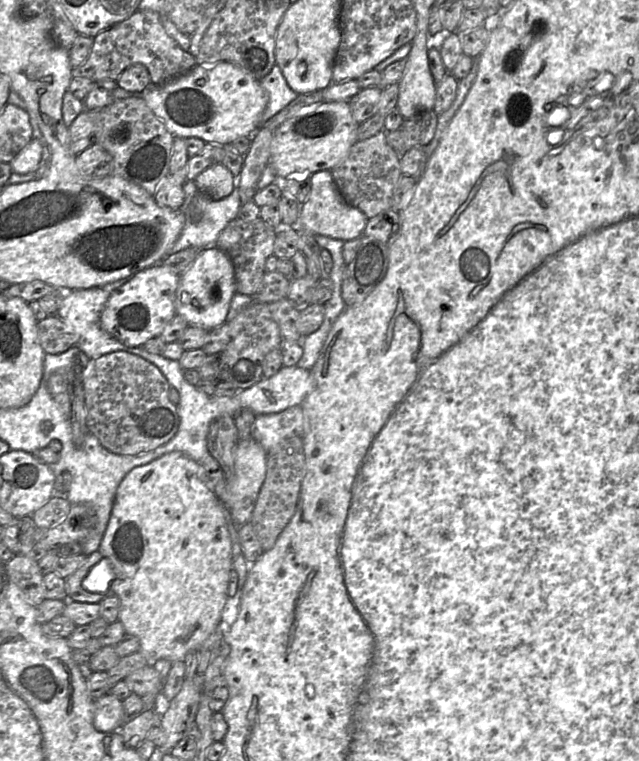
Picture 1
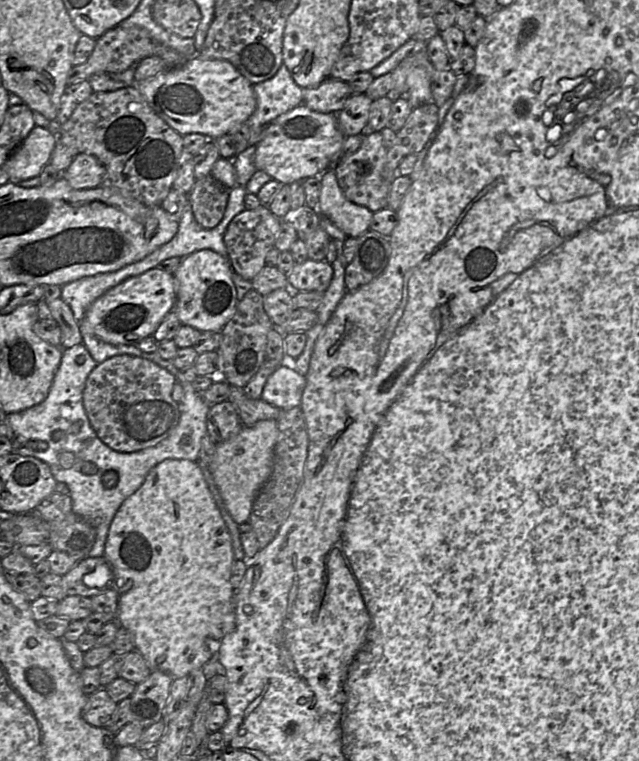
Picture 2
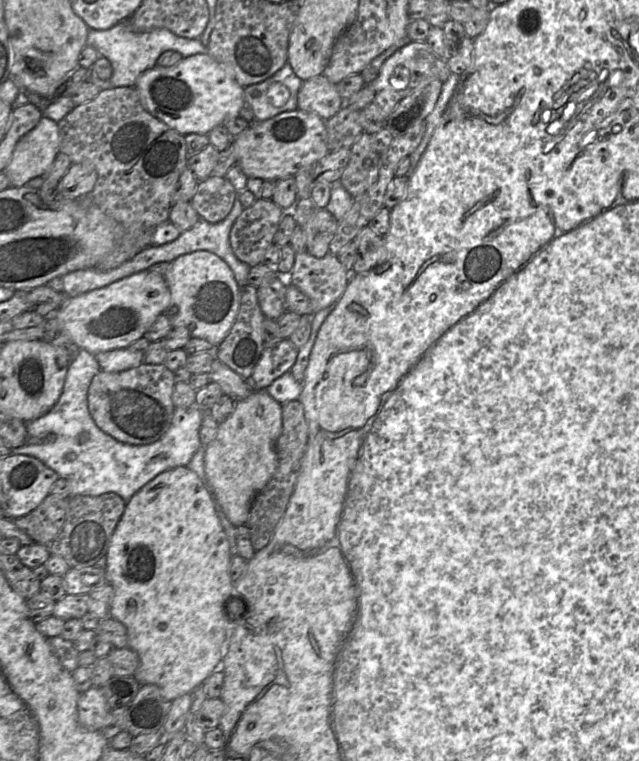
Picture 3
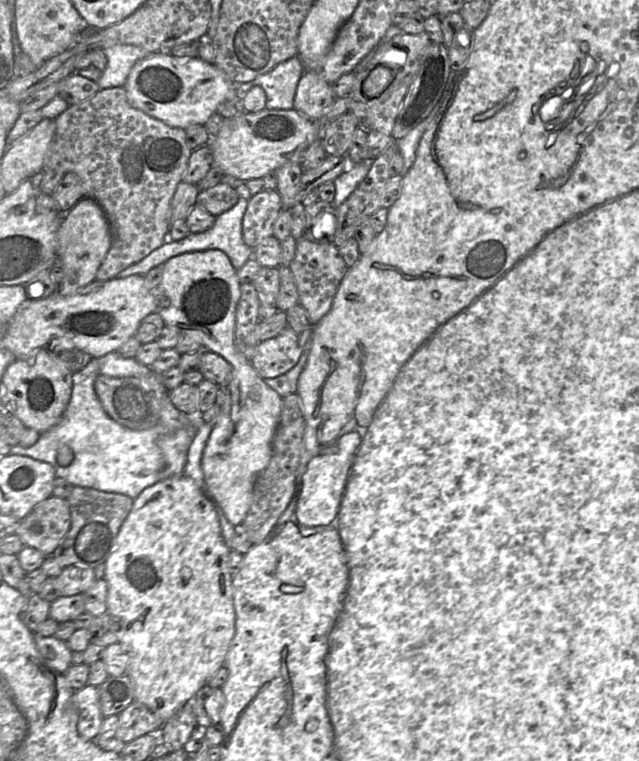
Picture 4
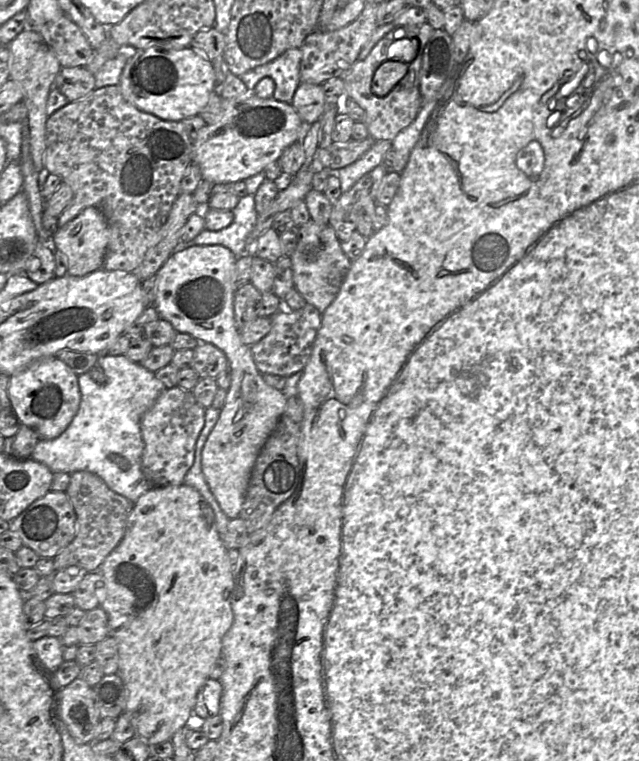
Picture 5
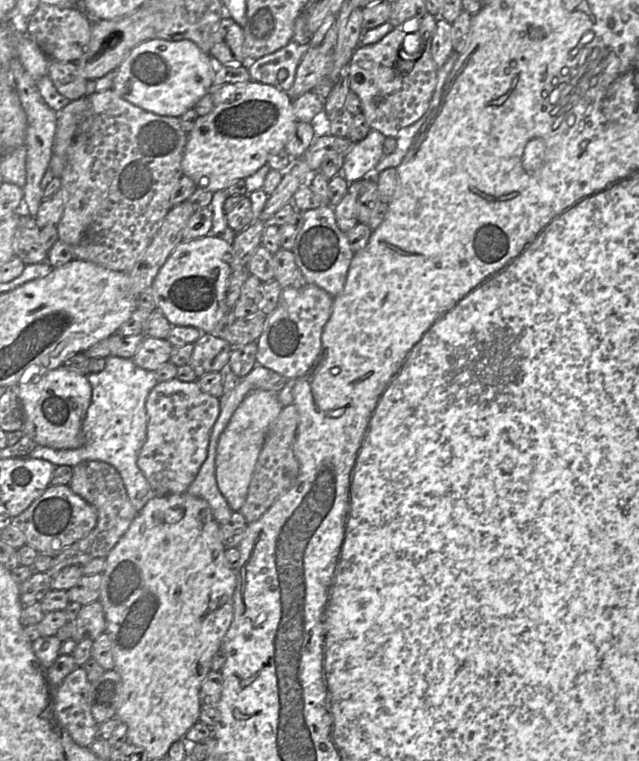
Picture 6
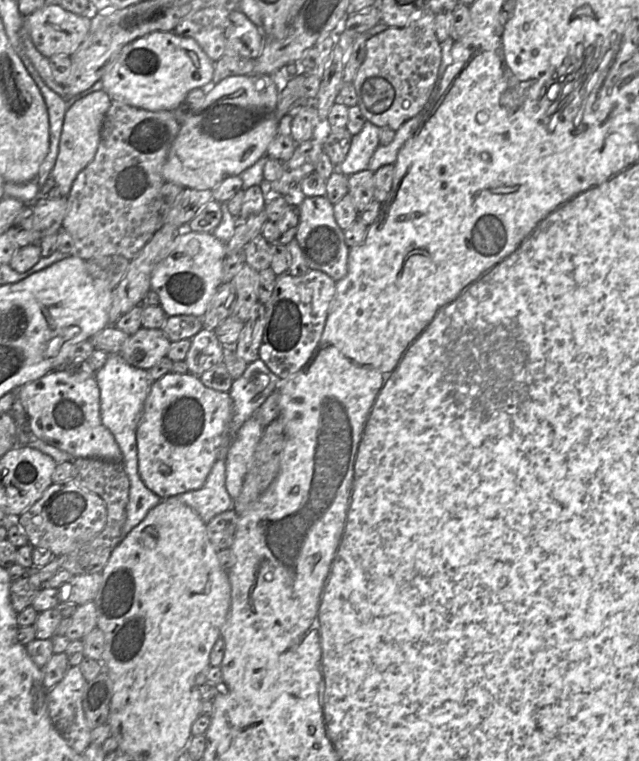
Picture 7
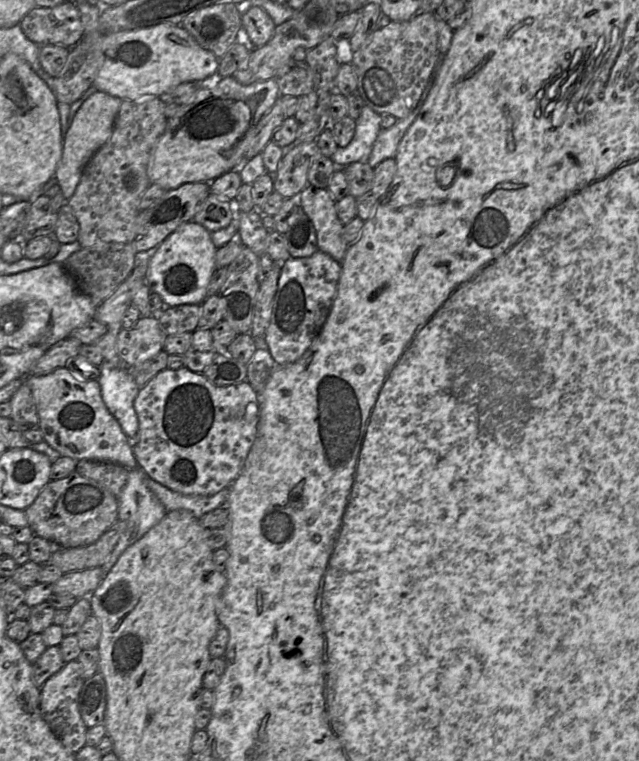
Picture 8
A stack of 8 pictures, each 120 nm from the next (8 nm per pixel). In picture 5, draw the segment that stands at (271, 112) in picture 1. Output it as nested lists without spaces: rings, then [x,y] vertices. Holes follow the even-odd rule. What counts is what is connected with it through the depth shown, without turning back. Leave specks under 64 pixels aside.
[[[291,48],[274,60],[260,65],[240,76],[247,89],[253,90],[263,78],[269,77],[275,83],[273,98],[291,103],[300,84],[301,48]]]

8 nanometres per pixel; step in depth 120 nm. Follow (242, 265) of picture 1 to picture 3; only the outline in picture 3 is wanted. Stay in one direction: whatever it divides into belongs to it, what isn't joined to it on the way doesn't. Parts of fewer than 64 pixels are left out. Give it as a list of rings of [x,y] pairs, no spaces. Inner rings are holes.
[[[257,198],[250,207],[244,208],[229,234],[229,242],[236,257],[250,267],[262,263],[266,250],[274,243],[282,216],[282,208],[271,199]]]

